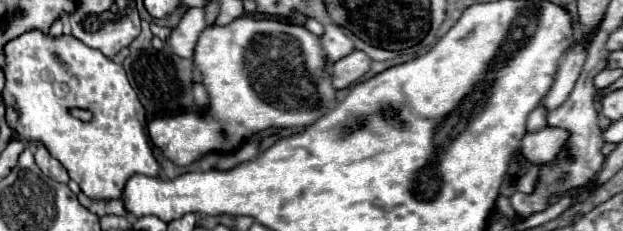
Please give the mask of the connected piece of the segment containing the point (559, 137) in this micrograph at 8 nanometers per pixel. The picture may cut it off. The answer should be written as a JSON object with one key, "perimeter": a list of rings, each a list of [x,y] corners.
{"perimeter":[[[542,128],[522,138],[522,154],[530,164],[542,164],[552,160],[562,148],[568,132],[560,128]]]}

